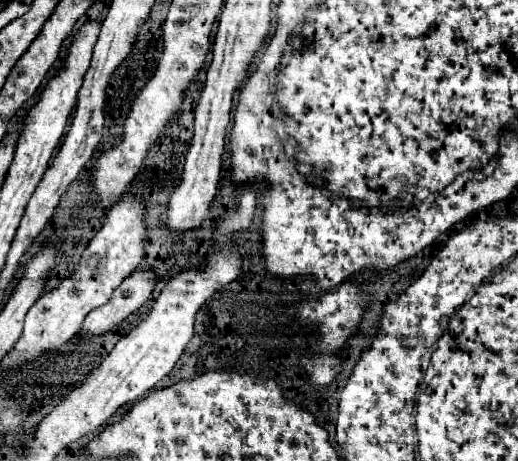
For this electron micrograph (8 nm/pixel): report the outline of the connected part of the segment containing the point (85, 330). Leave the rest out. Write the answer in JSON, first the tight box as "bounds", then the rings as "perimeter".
{"bounds":[78,271,160,337],"perimeter":[[[134,271],[128,275],[122,285],[112,293],[110,301],[102,307],[96,307],[88,313],[78,337],[98,337],[116,327],[132,313],[136,313],[144,301],[148,301],[160,281],[154,271]]]}

